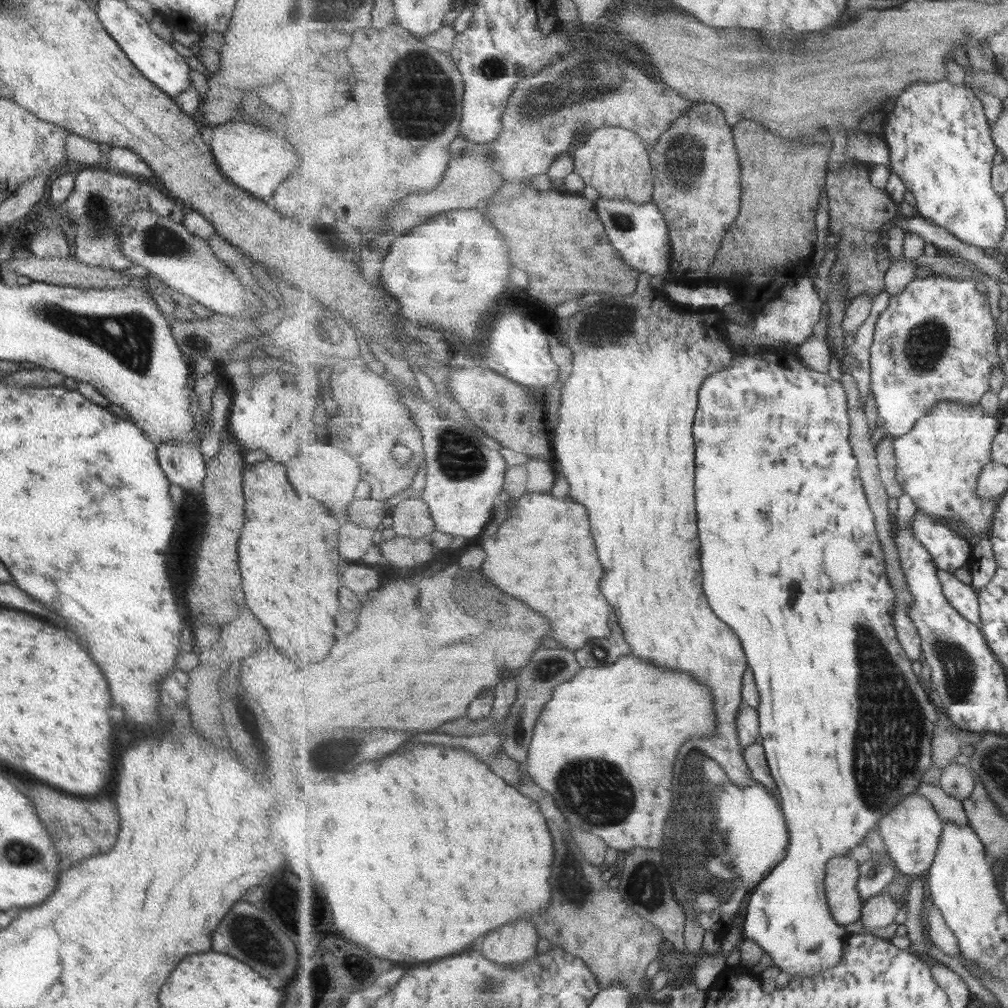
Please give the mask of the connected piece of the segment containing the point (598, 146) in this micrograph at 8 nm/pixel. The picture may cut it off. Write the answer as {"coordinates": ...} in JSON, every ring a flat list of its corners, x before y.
{"coordinates":[[598,128,575,149,573,171,582,177,585,185,598,191,599,198,626,198,637,204,647,204,654,198,655,164,651,164,651,152,655,152,655,148,648,152,642,136,631,129]]}

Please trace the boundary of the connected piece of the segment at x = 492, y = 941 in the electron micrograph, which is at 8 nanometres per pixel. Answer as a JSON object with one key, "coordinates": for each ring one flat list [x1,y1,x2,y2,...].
{"coordinates":[[522,918,487,936,483,954,493,962,516,968,538,955,537,940,539,935,535,921]]}

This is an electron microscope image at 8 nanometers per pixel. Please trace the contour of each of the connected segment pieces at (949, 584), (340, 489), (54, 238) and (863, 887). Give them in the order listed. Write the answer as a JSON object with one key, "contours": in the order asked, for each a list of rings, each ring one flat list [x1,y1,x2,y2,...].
{"contours":[[[939,571,939,580,943,585,943,592,952,605,967,619,976,624,982,625,980,615,980,602,976,587,961,582,954,573]],[[331,444,297,445,295,456,282,463,286,470,286,479,297,496,315,496,323,500,339,518,345,518,347,506,355,500,357,486,361,482,359,462,351,458,351,454,331,446]],[[57,228,38,229,27,245,28,251,37,259,56,258,66,260,69,249,65,235]],[[874,855,860,865,858,891,863,900,873,898,886,891,885,888,895,878,895,866,896,863,893,860,880,859,878,855]]]}

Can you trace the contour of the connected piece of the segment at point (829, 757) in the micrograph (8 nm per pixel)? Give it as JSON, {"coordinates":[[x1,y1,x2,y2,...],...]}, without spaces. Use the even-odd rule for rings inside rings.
{"coordinates":[[781,348,773,349,767,353,759,353,759,355,745,355,743,353,737,354,733,359,730,367,727,370,716,372,711,375,710,378,703,383,701,390,699,391,698,412,695,417,694,424,694,437,696,442,696,507,698,508,698,529,699,536,702,540,702,571,704,576,704,588,708,600,710,601,711,608,714,609,715,614,718,617,730,625,734,629,735,634,743,641,744,651,747,653,748,664,754,674,754,680,756,688,760,694,760,707,758,708,758,715,760,716,760,734,762,739,762,745,764,746,767,761,770,766,771,774,774,776,777,784,778,791,780,792,780,800,782,803,781,809,785,818,786,827,788,831,787,854,786,857,753,889,751,892,751,898,749,898,749,906,747,906,747,916,745,916,745,926,743,926,743,939,753,939,758,942,758,945,766,952,767,958,770,958,774,962,774,966,777,966,781,971,789,973,791,978,793,977,815,977,819,973,823,973,823,970,830,970,834,966,838,966,842,962,844,957,844,947,846,944,846,937,848,934,845,932,843,925,840,925,832,915,830,904,826,895,826,864,830,862,835,856,847,856,849,852,854,852,855,848,861,844,861,841,875,826,878,826,880,820,887,816,894,810,904,798,907,798,913,791,918,792,922,780,926,778,931,764,933,764,934,746,933,746,933,731,935,731,935,725,937,725,937,719,939,719,939,712,937,712,936,699,932,692,928,692,924,685,921,685,919,679,913,672,913,661,906,653,906,650,902,647,900,640,898,639,898,632,894,625,894,612,897,609,896,606,896,594,892,584,890,583,890,577,887,576,886,571,886,553,883,552,882,542,878,537,878,530,876,528,876,520,874,512,871,510,869,501,867,499,862,477,860,476,860,470,858,467,858,460,854,453,854,448,850,443,850,411,848,408,848,398,846,388,842,385,840,380,835,380,827,372,817,372,806,365,806,362,798,356,793,350,782,350],[833,538,847,538,849,542,857,542,859,550,861,550,861,568,859,568,859,576,853,584,849,586,841,586,841,584,835,584,827,570,825,570,825,546,829,546,829,542]]}

